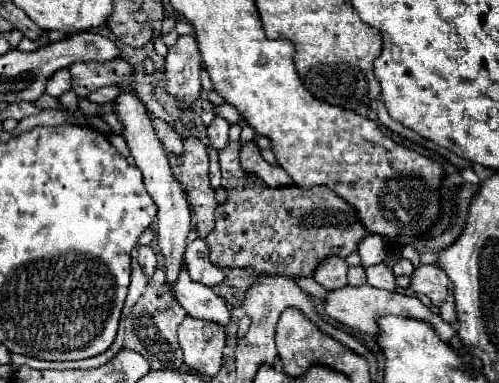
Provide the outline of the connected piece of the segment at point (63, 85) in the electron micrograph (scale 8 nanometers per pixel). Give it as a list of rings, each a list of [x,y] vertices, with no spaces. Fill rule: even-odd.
[[[59,69],[59,71],[55,71],[55,75],[51,75],[51,79],[47,83],[47,93],[53,97],[59,97],[65,91],[71,91],[71,77],[69,77],[67,69]]]

